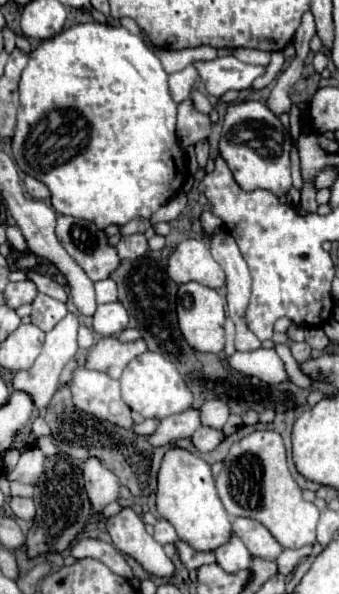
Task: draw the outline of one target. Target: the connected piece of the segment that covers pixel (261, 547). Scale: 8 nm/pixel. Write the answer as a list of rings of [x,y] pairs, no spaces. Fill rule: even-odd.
[[[236,518],[232,530],[236,536],[240,536],[240,540],[246,544],[246,548],[252,556],[276,560],[278,554],[282,552],[282,546],[274,540],[274,536],[268,532],[268,528],[262,526],[258,520]]]

